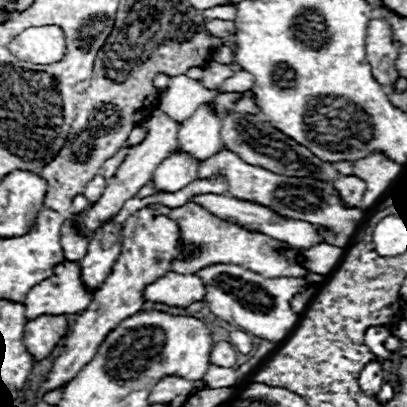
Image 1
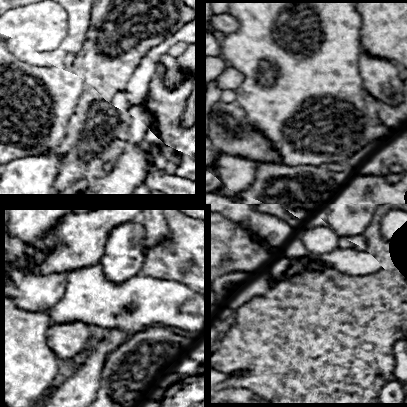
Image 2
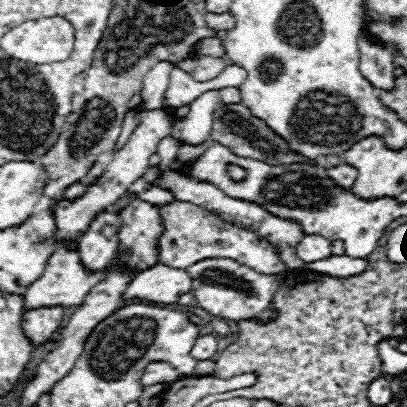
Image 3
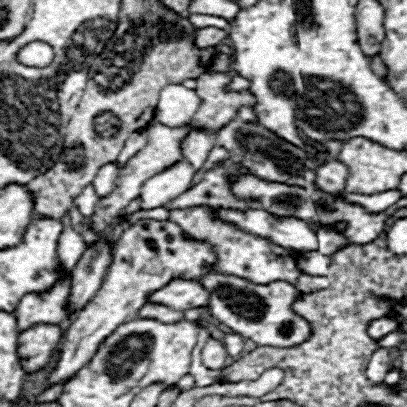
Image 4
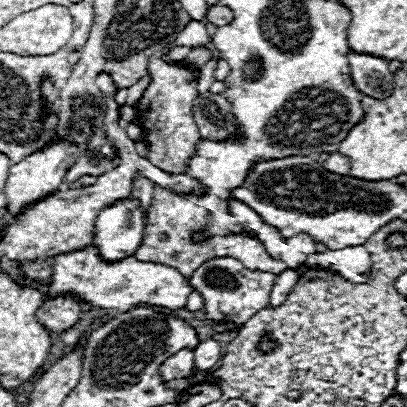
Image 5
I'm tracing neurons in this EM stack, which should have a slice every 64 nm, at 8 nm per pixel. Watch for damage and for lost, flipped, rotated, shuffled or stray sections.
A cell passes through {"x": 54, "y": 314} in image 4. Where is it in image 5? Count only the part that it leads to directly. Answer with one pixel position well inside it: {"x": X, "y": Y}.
{"x": 120, "y": 285}

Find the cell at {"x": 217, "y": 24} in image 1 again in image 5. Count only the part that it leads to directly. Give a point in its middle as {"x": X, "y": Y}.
{"x": 221, "y": 16}

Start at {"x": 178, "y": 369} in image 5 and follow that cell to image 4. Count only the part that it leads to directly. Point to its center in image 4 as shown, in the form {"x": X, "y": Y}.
{"x": 148, "y": 399}

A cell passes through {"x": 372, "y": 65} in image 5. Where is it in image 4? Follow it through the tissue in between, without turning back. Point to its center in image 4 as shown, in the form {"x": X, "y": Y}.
{"x": 369, "y": 14}

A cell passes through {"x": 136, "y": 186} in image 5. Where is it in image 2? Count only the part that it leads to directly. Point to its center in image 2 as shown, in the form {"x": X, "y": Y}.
{"x": 155, "y": 224}

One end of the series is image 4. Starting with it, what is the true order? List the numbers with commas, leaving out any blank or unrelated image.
4, 1, 3, 2, 5

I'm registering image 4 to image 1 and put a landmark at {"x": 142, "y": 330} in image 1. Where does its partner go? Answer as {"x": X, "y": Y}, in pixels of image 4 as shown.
{"x": 134, "y": 334}

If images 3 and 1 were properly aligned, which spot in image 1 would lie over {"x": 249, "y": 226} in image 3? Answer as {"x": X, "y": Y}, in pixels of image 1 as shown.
{"x": 255, "y": 230}

